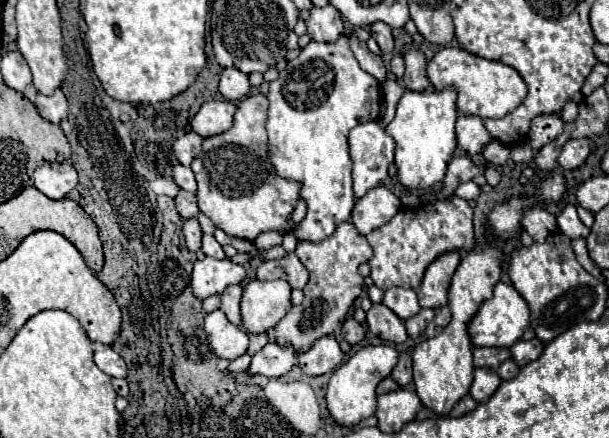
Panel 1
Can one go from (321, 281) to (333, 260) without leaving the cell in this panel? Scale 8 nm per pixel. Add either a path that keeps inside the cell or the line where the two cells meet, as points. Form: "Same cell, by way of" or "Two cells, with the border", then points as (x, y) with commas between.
Same cell, by way of (322, 267)

